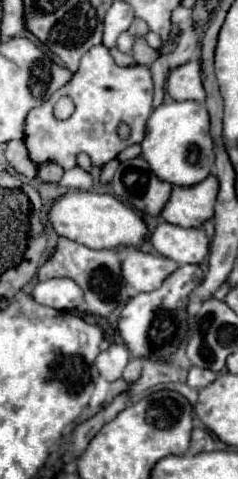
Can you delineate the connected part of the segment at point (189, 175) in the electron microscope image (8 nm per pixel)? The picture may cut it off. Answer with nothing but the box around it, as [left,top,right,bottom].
[141,101,215,187]

